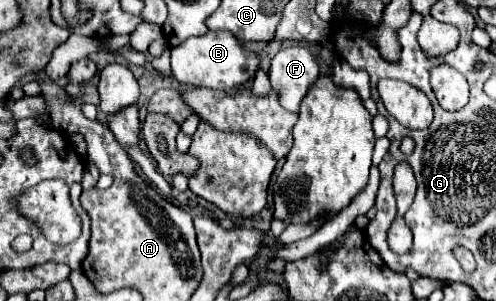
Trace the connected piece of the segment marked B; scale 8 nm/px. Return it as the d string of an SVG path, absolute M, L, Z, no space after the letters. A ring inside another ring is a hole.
M209 31L203 37L189 37L171 51L171 69L183 87L207 87L233 91L243 87L259 69L259 55L241 47L229 31Z

